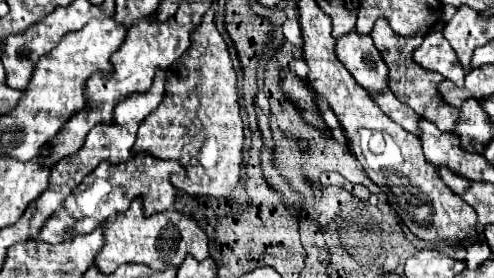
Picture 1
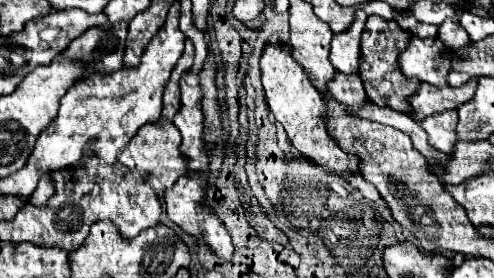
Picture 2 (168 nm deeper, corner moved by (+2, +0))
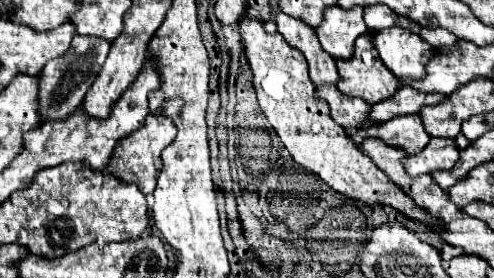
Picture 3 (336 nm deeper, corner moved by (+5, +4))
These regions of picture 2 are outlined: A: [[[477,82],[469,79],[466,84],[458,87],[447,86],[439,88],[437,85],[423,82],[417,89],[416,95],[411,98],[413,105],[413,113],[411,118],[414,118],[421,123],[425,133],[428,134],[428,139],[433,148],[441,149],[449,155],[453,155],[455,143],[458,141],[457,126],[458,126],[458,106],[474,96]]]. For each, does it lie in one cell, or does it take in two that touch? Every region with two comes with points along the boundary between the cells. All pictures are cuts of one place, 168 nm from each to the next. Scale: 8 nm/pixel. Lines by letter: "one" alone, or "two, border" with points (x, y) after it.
A: two, border (457, 109), (441, 111), (424, 117), (420, 121)

